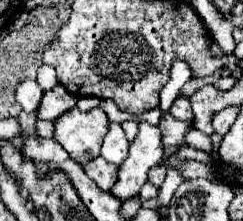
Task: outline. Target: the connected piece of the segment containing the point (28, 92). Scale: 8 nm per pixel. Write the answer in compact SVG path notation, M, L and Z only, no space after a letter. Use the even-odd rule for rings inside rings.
M24 80L16 88L16 102L24 108L24 112L36 116L36 108L40 106L40 98L44 96L44 90L38 86L36 80Z

